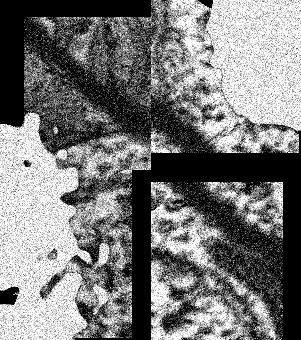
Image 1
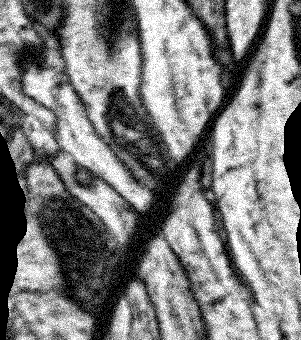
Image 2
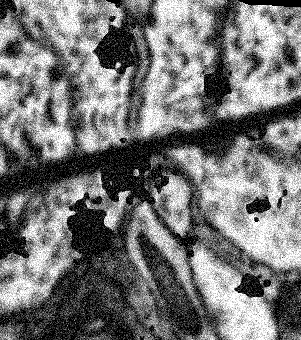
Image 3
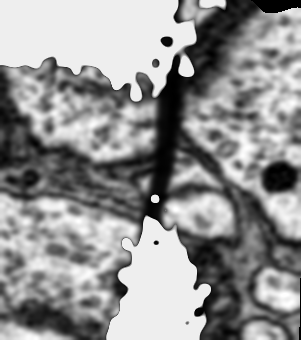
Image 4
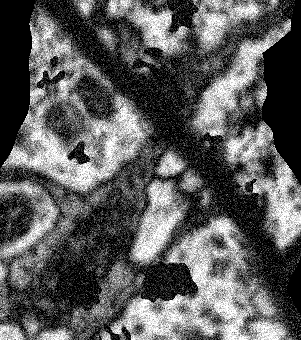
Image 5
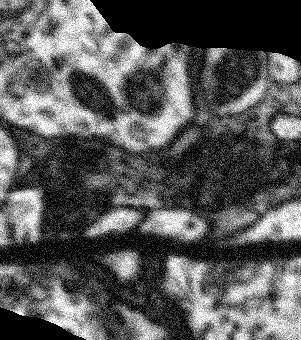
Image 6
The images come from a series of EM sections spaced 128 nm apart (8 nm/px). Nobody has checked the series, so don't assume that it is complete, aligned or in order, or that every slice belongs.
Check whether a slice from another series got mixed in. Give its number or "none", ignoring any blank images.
2

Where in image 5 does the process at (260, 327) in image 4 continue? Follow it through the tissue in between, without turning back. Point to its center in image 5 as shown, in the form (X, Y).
(10, 339)

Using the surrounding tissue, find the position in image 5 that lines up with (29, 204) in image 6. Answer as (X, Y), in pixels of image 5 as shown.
(183, 57)

